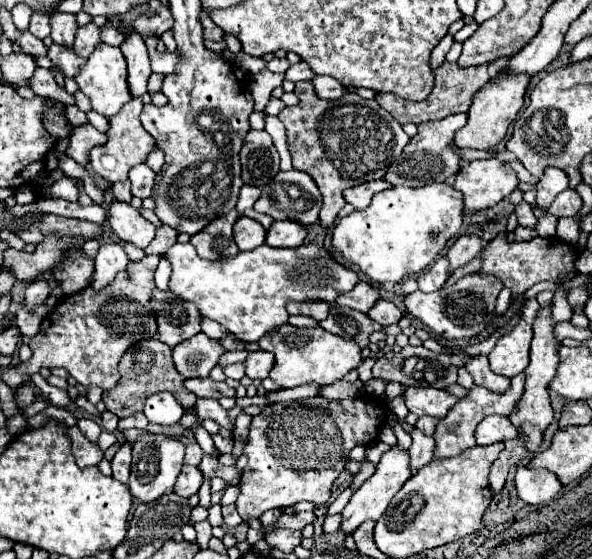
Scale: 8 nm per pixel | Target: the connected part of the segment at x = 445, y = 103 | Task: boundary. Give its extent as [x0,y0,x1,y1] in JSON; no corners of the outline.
[377,62,489,124]

